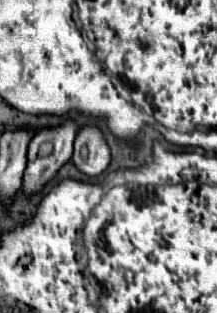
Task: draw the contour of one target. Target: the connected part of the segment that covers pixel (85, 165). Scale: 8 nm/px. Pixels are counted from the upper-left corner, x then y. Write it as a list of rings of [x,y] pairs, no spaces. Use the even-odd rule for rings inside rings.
[[[89,126],[83,128],[75,138],[75,152],[73,152],[75,168],[89,178],[97,178],[107,170],[109,160],[111,154],[103,134],[97,128]]]

